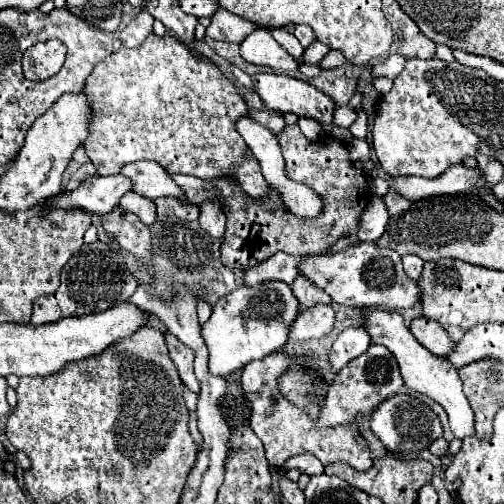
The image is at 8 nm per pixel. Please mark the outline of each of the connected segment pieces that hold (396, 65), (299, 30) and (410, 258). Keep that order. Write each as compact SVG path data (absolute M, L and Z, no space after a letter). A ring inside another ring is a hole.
M391 54L385 62L377 62L373 66L373 78L375 76L387 76L387 78L395 78L397 72L401 72L405 64L405 58L401 54Z
M297 25L294 35L304 48L307 48L313 41L316 40L313 30L309 28L309 26L305 25Z
M407 254L407 256L403 256L403 268L405 268L409 278L419 280L419 274L423 270L423 260L419 256L415 256L415 254Z

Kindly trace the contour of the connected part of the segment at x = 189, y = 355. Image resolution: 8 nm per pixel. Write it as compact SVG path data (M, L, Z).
M165 332L165 342L167 342L167 348L169 348L169 356L183 380L183 384L191 390L191 392L199 392L199 384L197 384L197 378L193 374L193 360L195 360L195 352L181 344L171 332Z

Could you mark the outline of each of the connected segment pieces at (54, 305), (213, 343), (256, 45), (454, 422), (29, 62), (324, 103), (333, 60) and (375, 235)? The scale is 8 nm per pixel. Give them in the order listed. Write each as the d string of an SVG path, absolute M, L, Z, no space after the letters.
M97 240L93 244L85 244L63 268L61 272L61 286L57 294L41 296L33 308L31 324L45 324L55 322L67 316L85 316L89 312L101 312L105 308L111 308L113 304L127 302L133 292L137 290L139 282L129 272L125 264L125 254L117 248L113 248L105 240Z
M263 282L257 286L241 286L223 296L211 318L201 326L201 336L209 350L209 374L229 376L253 360L263 360L287 342L287 328L297 314L299 300L285 282Z
M257 28L241 42L241 56L257 66L269 66L283 72L299 72L299 62L275 42L269 30Z
M371 310L371 312L365 314L365 318L367 318L365 330L371 334L371 342L387 346L393 352L393 356L397 358L401 376L405 376L405 386L415 390L415 392L421 392L421 394L429 396L431 400L435 400L437 404L443 406L443 410L449 416L449 424L451 424L451 430L455 434L455 438L463 440L467 436L475 436L473 410L471 410L471 406L469 406L469 402L463 394L463 384L461 384L457 368L453 368L445 358L439 358L439 356L433 356L431 352L427 352L413 338L409 328L403 324L401 314L387 312L387 310Z
M47 40L35 44L23 54L23 74L40 82L54 76L62 68L67 48L59 40Z
M253 74L253 84L255 84L255 92L261 96L266 109L277 111L282 114L293 113L297 116L307 116L307 118L315 118L325 126L325 132L333 138L341 138L343 142L349 142L349 130L347 128L337 128L331 124L333 120L333 100L329 96L325 96L323 92L319 92L315 86L311 86L309 82L291 78L291 76L283 76L283 74Z
M329 50L329 54L321 60L321 64L319 64L319 68L323 68L323 70L331 70L331 68L339 68L339 66L343 66L347 60L345 60L345 56L341 54L341 52L337 52L337 50Z
M371 196L369 206L363 210L359 226L357 226L357 240L377 242L381 234L385 232L387 220L389 220L389 210L385 206L385 200L381 196Z

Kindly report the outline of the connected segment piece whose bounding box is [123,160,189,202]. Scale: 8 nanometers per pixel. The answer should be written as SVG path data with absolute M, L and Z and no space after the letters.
M133 162L123 168L125 176L131 176L133 180L133 190L141 196L147 196L151 200L157 198L175 198L179 202L189 202L185 192L175 184L171 174L161 168L157 162Z

